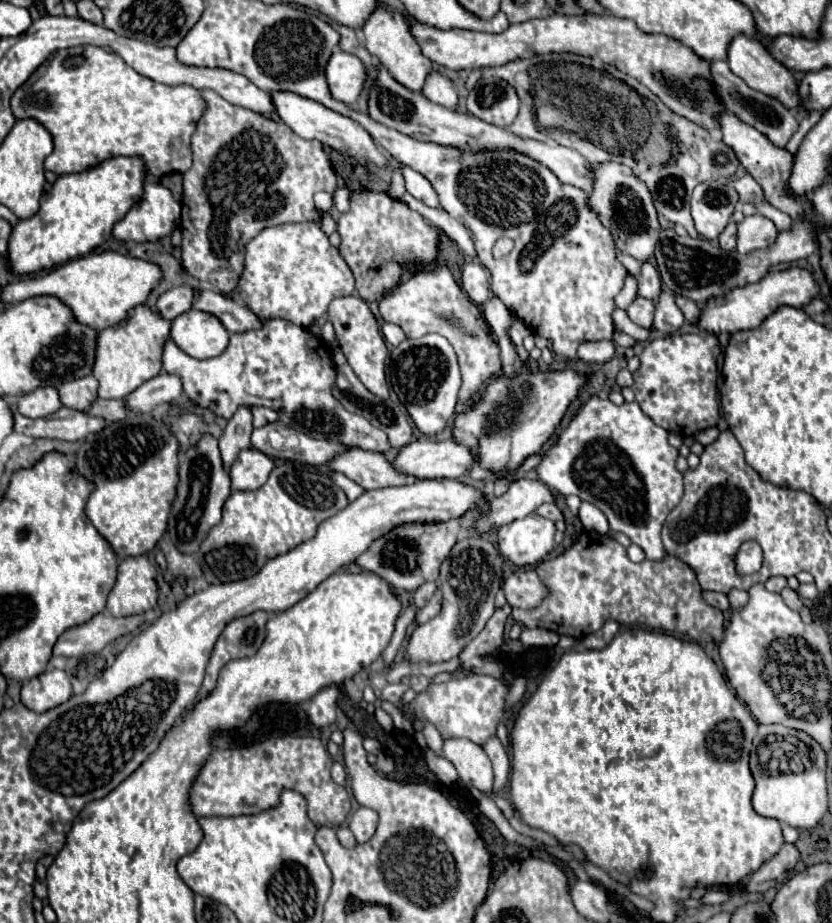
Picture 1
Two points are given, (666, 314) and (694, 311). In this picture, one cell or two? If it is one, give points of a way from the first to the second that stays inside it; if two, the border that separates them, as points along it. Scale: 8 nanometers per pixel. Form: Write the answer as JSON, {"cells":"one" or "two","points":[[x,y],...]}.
{"cells":"two","points":[[674,294],[675,303],[677,304],[677,307],[679,307],[679,309],[683,312],[683,315],[686,319],[686,323]]}

